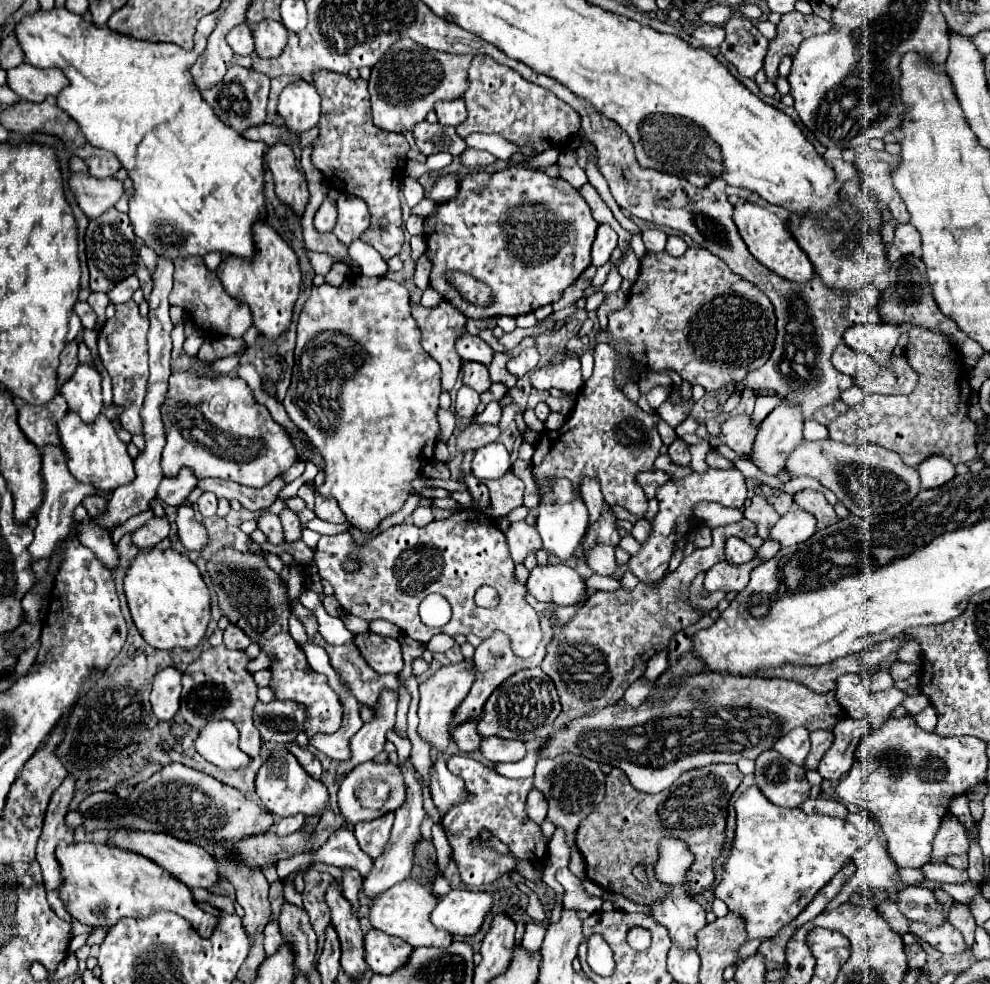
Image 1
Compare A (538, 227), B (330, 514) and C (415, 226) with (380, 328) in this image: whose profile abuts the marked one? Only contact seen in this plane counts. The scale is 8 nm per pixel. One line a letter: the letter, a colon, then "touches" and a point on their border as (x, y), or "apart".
A: apart
B: touches (336, 502)
C: apart

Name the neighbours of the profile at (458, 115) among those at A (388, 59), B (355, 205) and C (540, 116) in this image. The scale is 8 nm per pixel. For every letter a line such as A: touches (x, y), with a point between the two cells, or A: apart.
A: touches (446, 100)
B: apart
C: touches (466, 112)

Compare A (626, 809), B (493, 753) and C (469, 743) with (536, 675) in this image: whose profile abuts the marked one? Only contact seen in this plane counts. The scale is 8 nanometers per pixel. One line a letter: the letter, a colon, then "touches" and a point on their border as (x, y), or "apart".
A: apart
B: touches (507, 738)
C: touches (477, 730)

